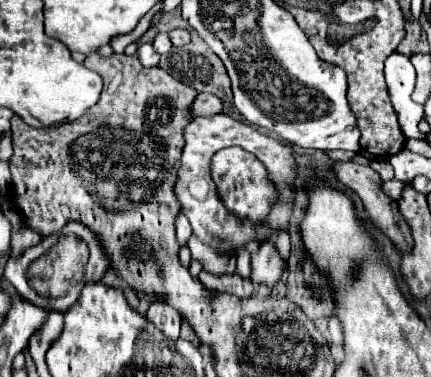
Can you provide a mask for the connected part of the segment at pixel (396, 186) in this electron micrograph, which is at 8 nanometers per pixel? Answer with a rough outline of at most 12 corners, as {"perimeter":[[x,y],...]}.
{"perimeter":[[398,179],[382,183],[390,199],[398,201],[400,193],[408,183]]}

